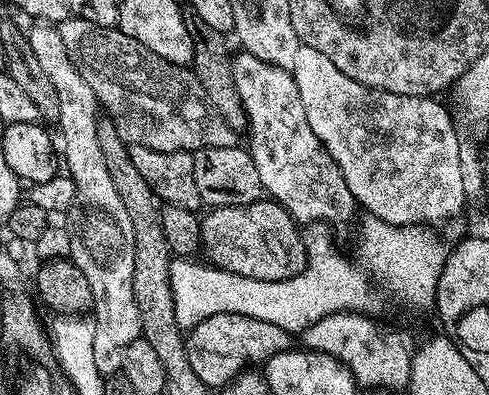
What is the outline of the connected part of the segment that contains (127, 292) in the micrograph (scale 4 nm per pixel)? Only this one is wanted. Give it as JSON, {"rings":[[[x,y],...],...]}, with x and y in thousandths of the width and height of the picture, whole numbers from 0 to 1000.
{"rings":[[[74,58],[67,73],[55,76],[61,129],[78,147],[78,162],[94,177],[94,192],[102,197],[102,213],[119,241],[119,324],[123,347],[131,354],[131,387],[127,377],[127,408],[139,428],[137,446],[145,448],[155,476],[155,506],[149,509],[143,537],[135,549],[135,577],[143,595],[145,658],[176,696],[184,714],[188,739],[188,782],[192,820],[188,825],[188,929],[207,957],[219,959],[233,944],[249,937],[249,894],[266,868],[288,861],[286,790],[282,767],[274,767],[274,565],[266,554],[266,534],[258,534],[258,514],[249,514],[249,494],[241,494],[241,473],[233,473],[225,453],[225,433],[217,433],[217,403],[209,403],[209,380],[200,372],[200,322],[196,299],[207,284],[202,256],[192,241],[192,220],[168,200],[160,170],[143,154],[143,137],[127,109],[127,89],[121,71],[98,58]]]}

